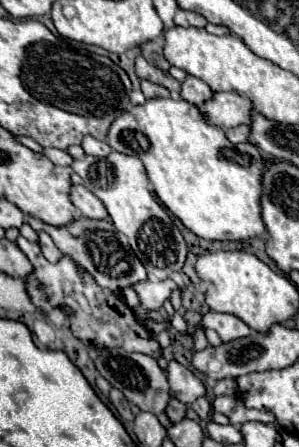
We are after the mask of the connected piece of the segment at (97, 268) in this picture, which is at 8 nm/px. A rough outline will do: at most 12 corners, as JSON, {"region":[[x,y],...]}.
{"region":[[32,215],[104,289],[146,279],[126,235],[110,219],[76,215],[62,227]]}

